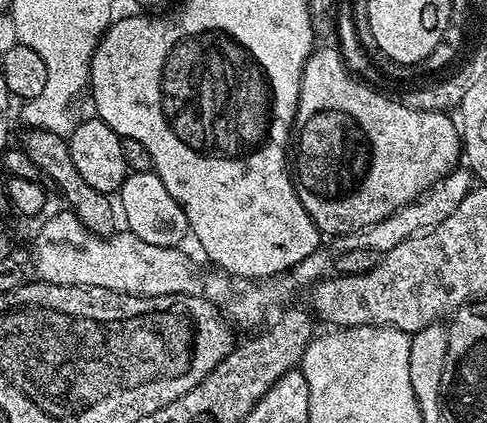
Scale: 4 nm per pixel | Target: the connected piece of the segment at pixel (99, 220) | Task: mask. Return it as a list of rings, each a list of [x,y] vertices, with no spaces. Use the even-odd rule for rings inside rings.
[[[33,128],[27,130],[20,146],[30,157],[32,164],[36,164],[36,168],[40,168],[47,179],[51,178],[62,189],[62,198],[67,202],[65,205],[82,221],[84,228],[90,229],[94,234],[109,235],[115,229],[115,203],[113,206],[110,203],[113,201],[107,195],[96,192],[96,188],[92,188],[92,184],[87,184],[84,176],[80,176],[80,171],[77,170],[76,163],[72,160],[69,141],[61,134],[53,134],[51,130],[35,130]]]

